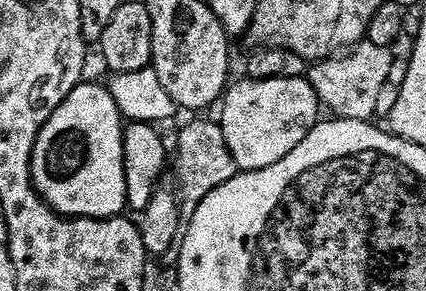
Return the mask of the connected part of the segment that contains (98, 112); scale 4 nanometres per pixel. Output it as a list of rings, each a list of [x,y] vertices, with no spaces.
[[[83,81],[72,89],[72,93],[52,113],[52,117],[40,129],[34,152],[30,158],[30,180],[34,182],[34,189],[42,197],[42,202],[63,217],[77,217],[79,219],[113,219],[121,216],[127,210],[126,182],[124,181],[124,151],[122,145],[122,132],[124,130],[124,116],[119,111],[107,86],[98,83]]]

